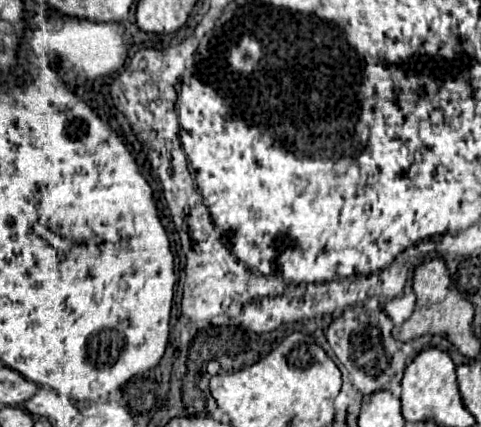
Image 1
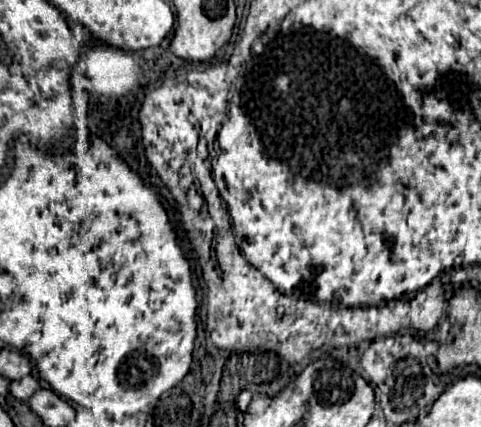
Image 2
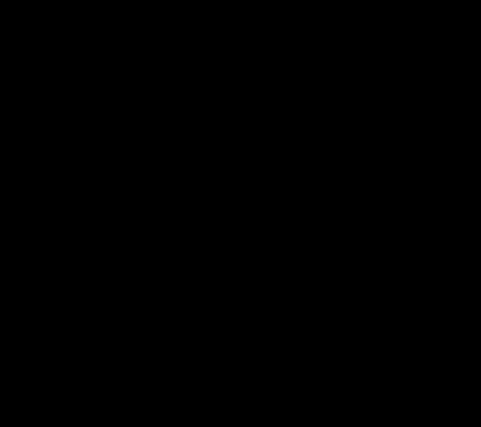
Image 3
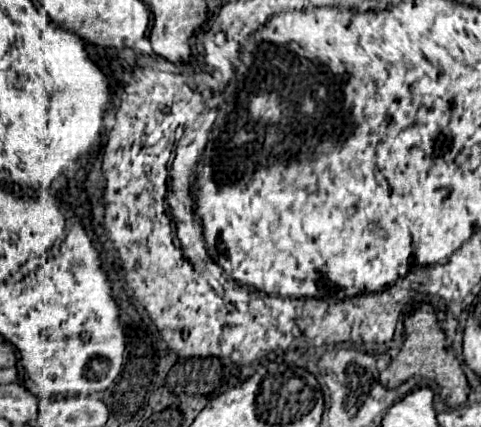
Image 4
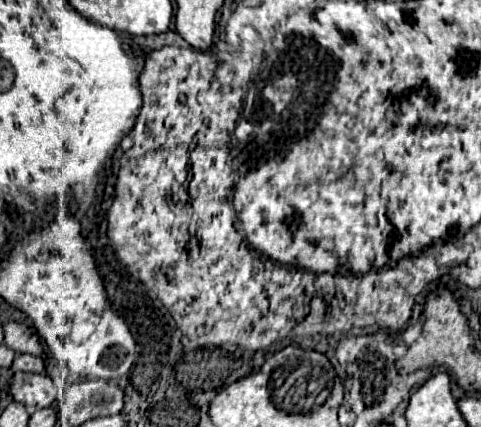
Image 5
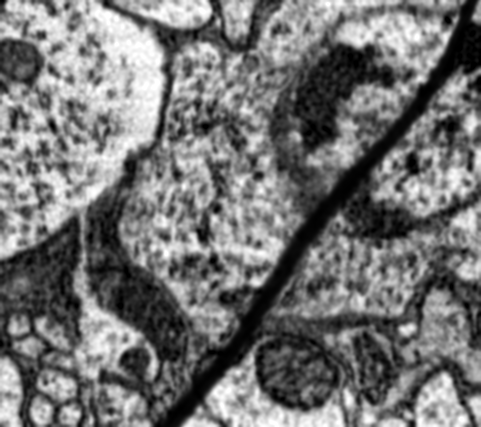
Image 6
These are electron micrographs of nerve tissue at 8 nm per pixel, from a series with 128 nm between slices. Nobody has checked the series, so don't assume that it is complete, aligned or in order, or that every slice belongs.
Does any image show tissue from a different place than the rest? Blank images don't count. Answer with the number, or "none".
none

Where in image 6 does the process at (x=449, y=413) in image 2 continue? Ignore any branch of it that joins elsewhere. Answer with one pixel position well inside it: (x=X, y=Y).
(x=442, y=420)

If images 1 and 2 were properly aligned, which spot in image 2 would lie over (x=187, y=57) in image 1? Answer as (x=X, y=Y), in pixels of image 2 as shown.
(x=221, y=84)

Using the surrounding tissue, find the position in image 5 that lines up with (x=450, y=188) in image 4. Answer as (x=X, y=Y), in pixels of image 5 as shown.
(x=468, y=173)

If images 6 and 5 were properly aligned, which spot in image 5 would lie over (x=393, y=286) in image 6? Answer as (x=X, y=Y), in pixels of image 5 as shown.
(x=395, y=298)

